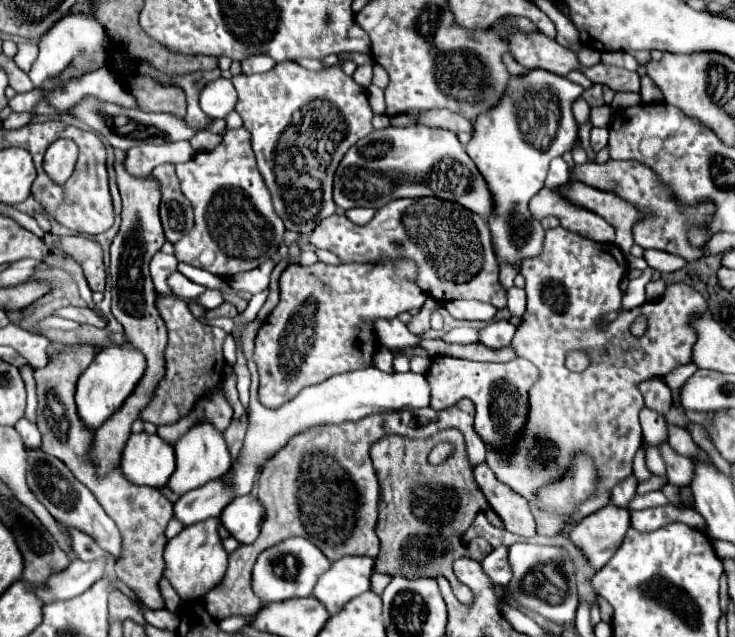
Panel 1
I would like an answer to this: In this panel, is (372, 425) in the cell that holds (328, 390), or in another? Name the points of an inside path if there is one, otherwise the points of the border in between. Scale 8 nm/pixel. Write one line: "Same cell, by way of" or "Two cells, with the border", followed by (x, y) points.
Two cells, with the border (312, 428), (320, 427), (324, 424), (341, 424), (345, 421), (361, 420), (366, 418), (366, 416), (379, 413), (408, 409)

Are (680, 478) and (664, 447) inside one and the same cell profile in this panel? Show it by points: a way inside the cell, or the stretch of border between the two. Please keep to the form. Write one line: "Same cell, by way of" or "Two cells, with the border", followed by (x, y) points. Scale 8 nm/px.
Same cell, by way of (677, 463)

